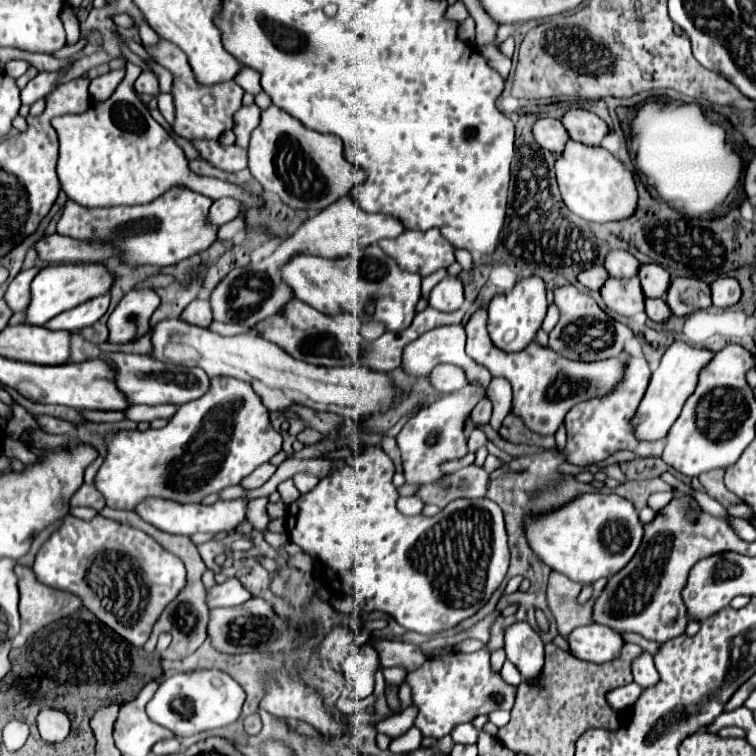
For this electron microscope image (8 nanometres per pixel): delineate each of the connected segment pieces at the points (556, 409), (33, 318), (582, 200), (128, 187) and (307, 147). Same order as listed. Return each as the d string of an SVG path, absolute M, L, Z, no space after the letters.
M486 308L478 310L470 318L470 322L466 324L466 334L468 334L466 354L474 362L486 366L494 378L502 376L512 384L514 390L512 412L518 414L532 432L542 436L556 434L566 412L574 404L580 404L582 400L590 400L592 396L610 394L616 388L616 384L622 382L622 368L626 366L624 354L618 358L588 364L588 362L568 360L550 348L542 348L540 344L528 344L522 352L512 352L512 354L496 348L490 342L486 330Z
M58 264L46 266L32 282L32 302L28 306L28 324L44 326L56 314L74 308L94 296L108 294L114 284L114 274L104 264Z
M574 140L566 142L562 154L556 156L554 172L566 208L588 222L624 220L636 210L638 192L632 172L600 146L586 146Z
M126 62L126 78L122 80L122 84L116 88L116 92L108 100L92 102L92 106L82 114L56 116L52 120L52 126L58 132L58 140L60 140L58 178L62 182L62 190L68 194L68 198L82 204L82 206L88 206L88 208L118 206L118 204L146 204L146 202L152 202L154 198L158 198L160 194L164 194L174 184L182 184L182 186L188 186L188 188L200 192L200 194L206 194L212 200L232 196L232 198L238 198L242 202L242 206L246 206L246 208L256 206L262 198L250 196L248 192L244 192L236 184L222 182L218 178L196 176L196 174L190 172L188 160L186 160L182 148L152 118L150 110L134 94L134 80L138 78L140 72L142 72L140 66L136 66L132 62Z
M274 104L262 112L258 128L250 134L248 170L266 192L278 196L286 206L314 212L320 212L338 198L346 196L366 178L364 170L344 158L338 136L314 132Z

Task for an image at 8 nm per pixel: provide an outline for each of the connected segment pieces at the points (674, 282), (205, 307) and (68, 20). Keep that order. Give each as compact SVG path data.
M672 278L666 292L666 304L676 316L686 316L698 308L708 308L712 306L710 286L694 278Z
M194 300L190 302L184 312L180 314L180 320L186 320L188 324L200 326L200 328L208 328L212 322L212 310L210 310L210 302L208 300Z
M65 7L60 15L66 32L66 45L77 43L80 38L80 22L73 13L72 7Z

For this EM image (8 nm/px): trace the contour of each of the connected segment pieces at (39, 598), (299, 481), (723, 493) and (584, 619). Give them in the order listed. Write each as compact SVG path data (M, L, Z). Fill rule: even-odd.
M16 564L14 572L18 576L18 588L20 588L22 628L18 636L12 640L12 646L20 648L34 632L48 626L54 620L70 616L82 604L74 594L62 592L38 582L32 568L28 566Z
M296 474L292 480L294 480L294 486L298 488L300 494L310 492L318 484L318 480L314 476L310 476L310 474Z
M710 470L698 476L700 484L704 486L704 490L708 492L708 496L712 496L714 500L718 500L722 506L732 506L732 504L742 504L740 500L736 500L736 496L732 492L726 490L724 486L724 470Z
M552 572L548 582L548 606L558 622L558 632L568 638L568 634L576 626L590 624L590 610L594 604L594 598L590 598L586 604L576 604L576 596L580 594L582 584Z

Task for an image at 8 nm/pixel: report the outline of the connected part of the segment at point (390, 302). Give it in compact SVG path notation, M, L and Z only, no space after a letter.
M378 244L366 246L356 254L346 258L328 260L320 256L294 256L284 268L282 278L294 290L294 296L318 312L326 312L328 316L336 316L342 312L350 312L356 318L364 318L364 308L368 302L374 302L376 318L386 324L388 330L404 330L414 320L416 304L420 300L420 276L412 272L402 272L398 262L386 256Z

